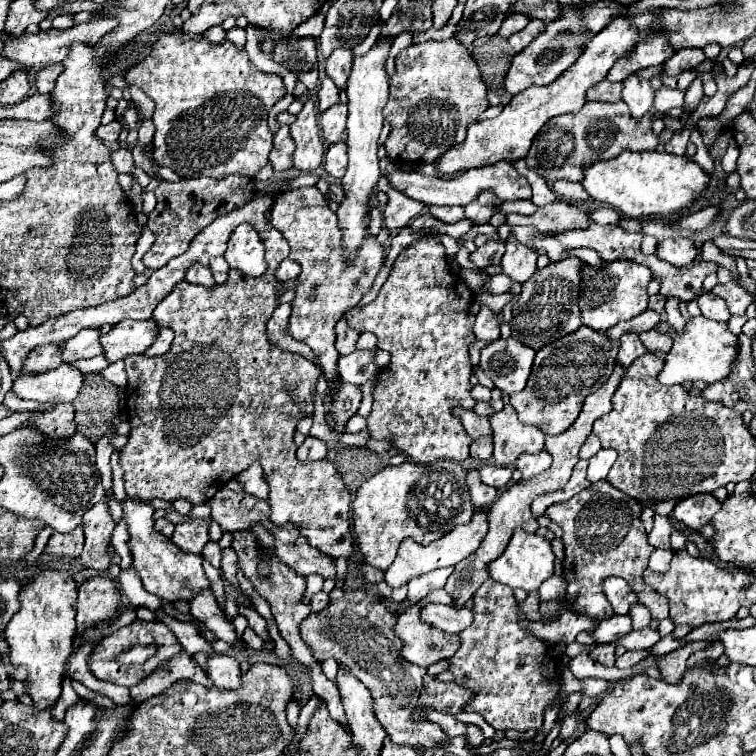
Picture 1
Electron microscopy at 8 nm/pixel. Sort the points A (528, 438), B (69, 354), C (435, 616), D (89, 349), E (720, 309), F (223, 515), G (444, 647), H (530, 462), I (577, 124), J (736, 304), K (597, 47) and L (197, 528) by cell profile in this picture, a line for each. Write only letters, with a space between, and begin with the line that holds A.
A
B D
C
E
F
G
H
I
J
K
L

